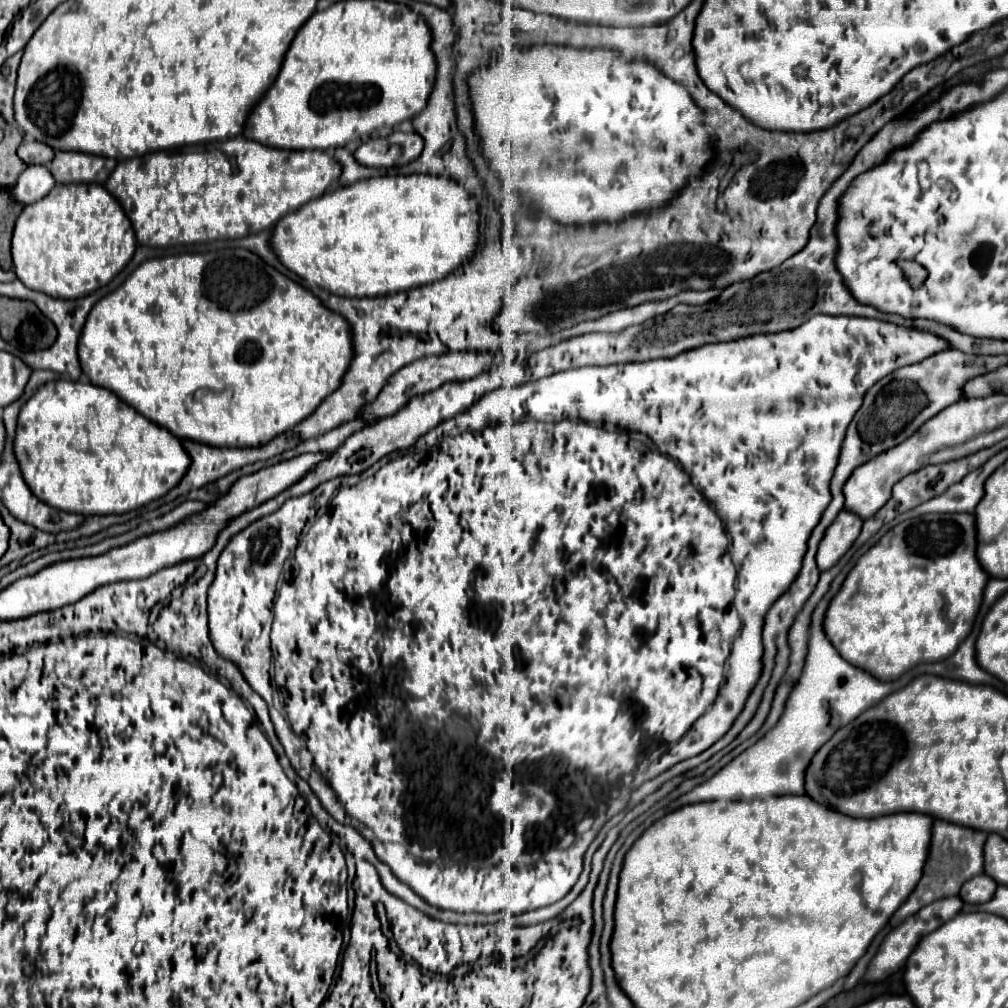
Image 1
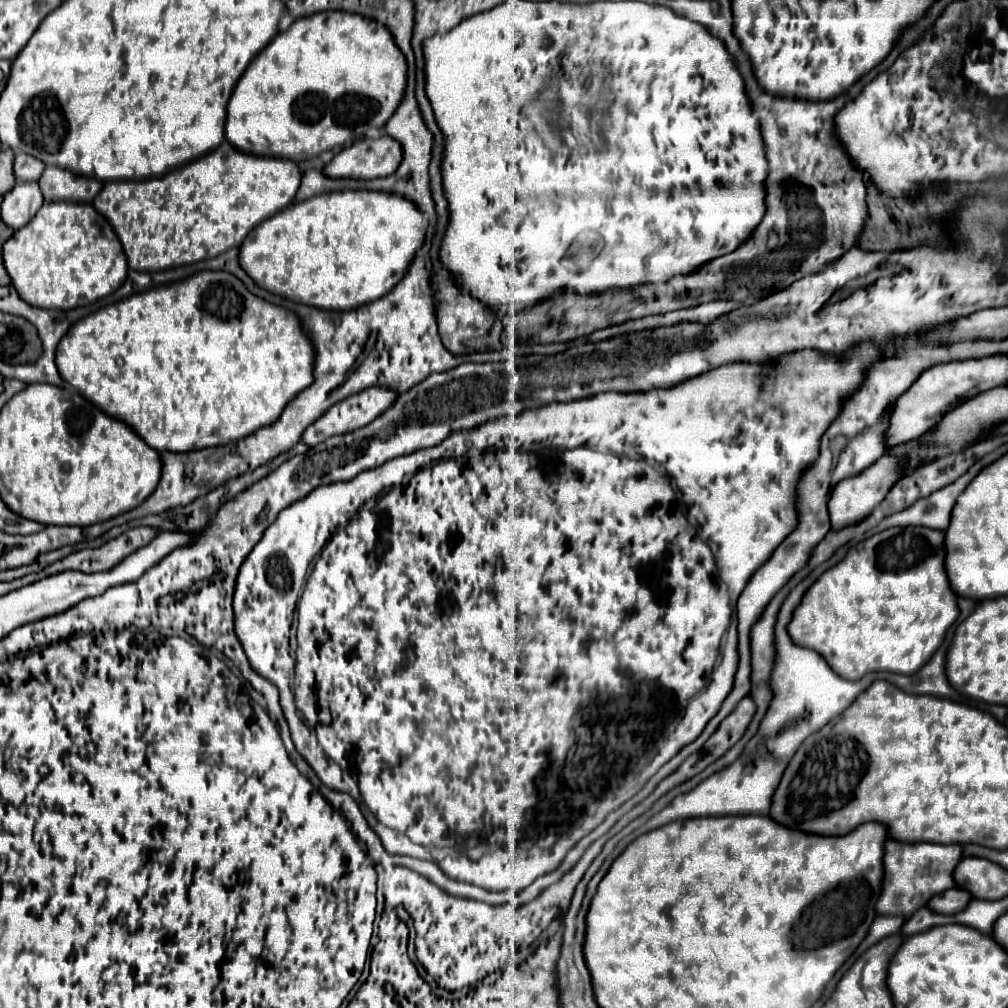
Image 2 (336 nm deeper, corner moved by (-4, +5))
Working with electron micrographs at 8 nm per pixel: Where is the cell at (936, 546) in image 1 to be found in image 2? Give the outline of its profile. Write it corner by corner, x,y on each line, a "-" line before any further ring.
892,527
860,541
806,591
788,625
790,637
796,645
818,651
848,681
858,681
872,671
914,675
930,661
960,615
958,595
950,587
944,557
944,531
930,527

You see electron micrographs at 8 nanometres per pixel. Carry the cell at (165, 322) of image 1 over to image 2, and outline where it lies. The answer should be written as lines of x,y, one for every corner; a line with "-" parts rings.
198,271
186,279
158,285
148,291
134,293
114,305
108,305
86,319
80,319
70,327
66,333
66,339
58,345
56,351
56,365
64,381
68,381
74,389
78,389
88,401
96,403
102,411
106,411
110,417
124,421
130,425
150,447
158,451
192,451
200,447
200,441
204,443
230,443
238,441
246,435
252,435
258,431
258,427
266,427
268,423
274,423
274,419
282,413
282,407
302,391
302,387
310,387
314,383
314,347
310,347
310,339
306,339
306,331
298,327
298,319
286,311
286,307
274,305
264,301
262,297
256,297
246,289
246,285
228,271

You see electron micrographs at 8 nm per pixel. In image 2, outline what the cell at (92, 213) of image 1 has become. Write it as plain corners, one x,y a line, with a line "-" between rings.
44,203
34,219
4,243
4,265
18,295
42,309
74,309
114,293
128,275
114,229
90,203

